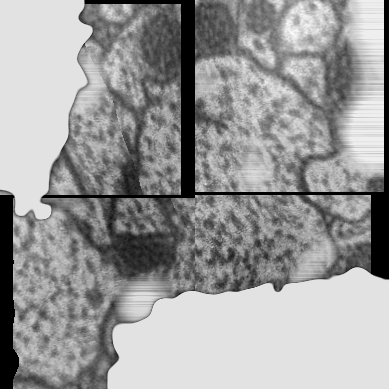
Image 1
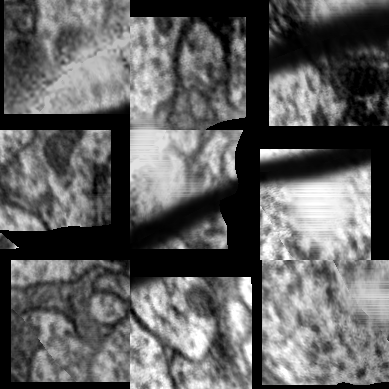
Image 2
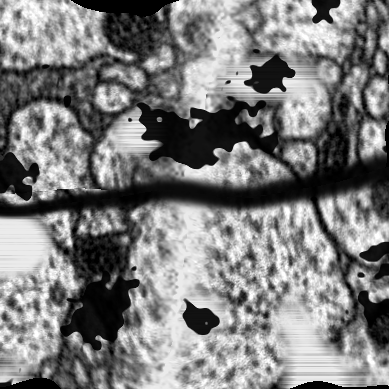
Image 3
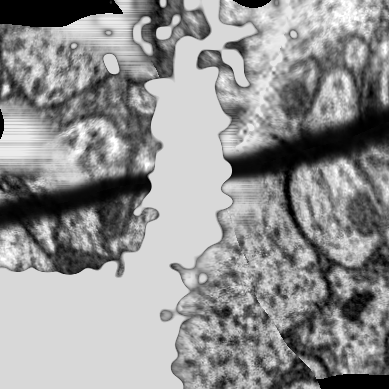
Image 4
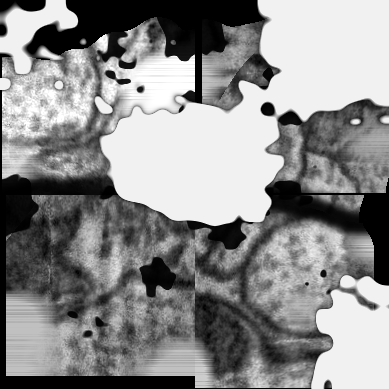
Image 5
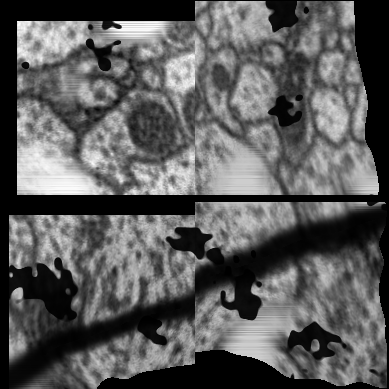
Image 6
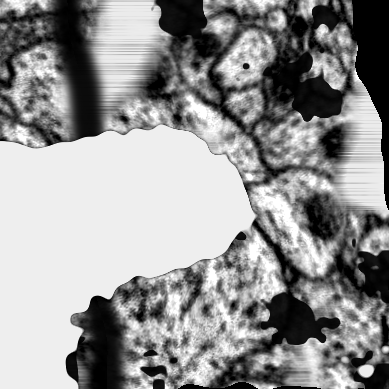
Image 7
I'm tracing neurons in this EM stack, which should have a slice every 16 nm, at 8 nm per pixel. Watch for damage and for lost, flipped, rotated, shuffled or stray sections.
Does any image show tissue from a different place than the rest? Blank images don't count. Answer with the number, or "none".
5

